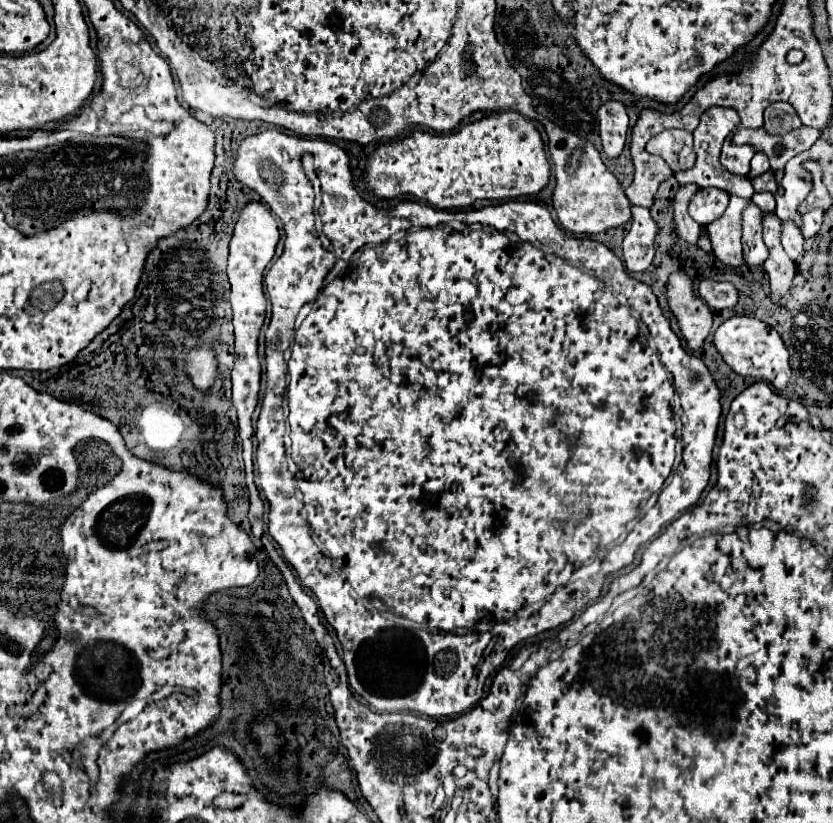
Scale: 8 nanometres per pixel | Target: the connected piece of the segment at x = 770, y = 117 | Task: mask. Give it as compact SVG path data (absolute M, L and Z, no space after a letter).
M774 103L764 111L764 129L771 134L783 134L802 127L796 109L790 103Z

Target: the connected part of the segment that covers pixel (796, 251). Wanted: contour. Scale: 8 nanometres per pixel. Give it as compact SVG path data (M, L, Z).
M782 221L782 247L788 253L788 257L792 257L792 259L798 259L804 251L802 249L804 237L802 237L802 233L798 233L794 223L790 223L790 221Z

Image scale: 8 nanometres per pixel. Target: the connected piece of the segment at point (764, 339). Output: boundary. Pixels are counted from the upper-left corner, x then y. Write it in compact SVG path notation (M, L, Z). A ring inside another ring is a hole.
M730 317L728 321L724 321L716 333L714 333L714 345L718 349L718 353L722 355L722 359L738 373L738 375L750 375L754 379L762 379L766 383L770 383L776 389L786 389L792 377L792 369L790 369L790 355L788 349L784 345L784 341L780 339L780 335L768 327L766 323L762 323L760 319L754 317Z

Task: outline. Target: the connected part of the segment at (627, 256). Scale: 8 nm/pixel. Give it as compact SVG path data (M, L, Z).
M632 205L632 225L624 237L624 263L632 273L642 273L652 265L654 239L658 225L654 223L650 210Z

